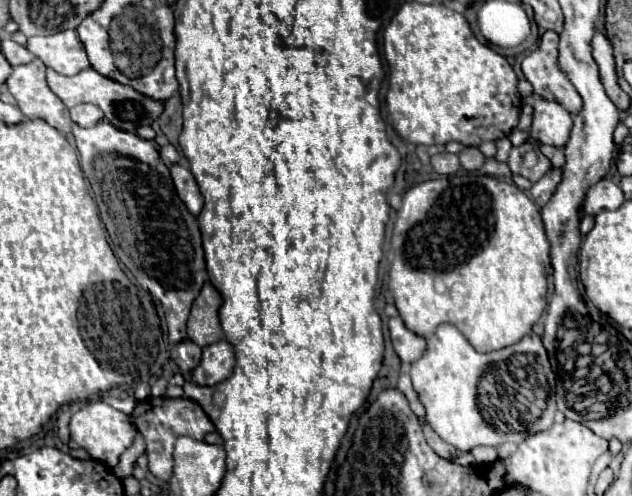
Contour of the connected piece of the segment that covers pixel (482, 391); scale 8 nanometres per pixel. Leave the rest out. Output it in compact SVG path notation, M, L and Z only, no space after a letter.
M441 324L437 332L427 340L425 354L411 364L413 388L419 394L421 404L427 412L427 424L459 452L469 452L475 446L501 446L505 442L523 442L527 436L547 430L553 424L555 416L555 374L549 366L547 350L537 334L525 336L521 342L501 348L497 352L479 354L467 338L453 326Z

